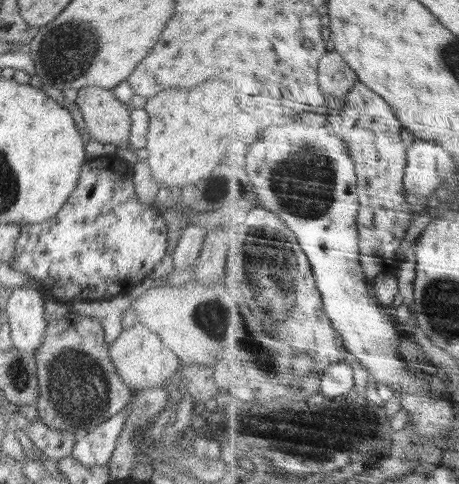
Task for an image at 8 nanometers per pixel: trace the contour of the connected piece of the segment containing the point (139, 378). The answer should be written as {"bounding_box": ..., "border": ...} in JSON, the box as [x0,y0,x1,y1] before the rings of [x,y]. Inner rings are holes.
{"bounding_box":[109,324,181,392],"border":[[[135,324],[111,343],[109,356],[117,369],[118,375],[131,391],[138,392],[154,386],[167,386],[167,379],[172,377],[181,367],[181,359],[148,327]]]}

